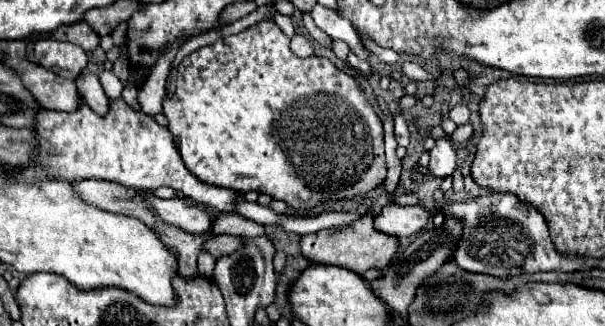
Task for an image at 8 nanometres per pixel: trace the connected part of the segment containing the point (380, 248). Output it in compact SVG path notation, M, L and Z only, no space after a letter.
M363 216L361 220L357 220L351 226L319 230L319 232L313 232L313 234L307 234L301 238L301 250L303 250L305 258L309 258L311 262L343 266L357 274L363 274L369 268L385 268L391 262L391 258L395 256L397 248L399 248L399 238L379 232L373 226L371 216Z

